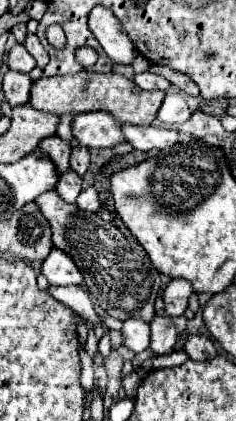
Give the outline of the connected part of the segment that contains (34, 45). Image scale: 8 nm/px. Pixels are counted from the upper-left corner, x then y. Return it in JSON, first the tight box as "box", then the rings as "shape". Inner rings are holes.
{"box":[24,33,50,69],"shape":[[[28,33],[24,47],[26,47],[26,51],[36,59],[36,65],[38,65],[40,69],[44,69],[50,59],[48,59],[48,55],[46,55],[46,49],[40,45],[40,41],[38,41],[38,37],[36,37],[34,33]]]}

